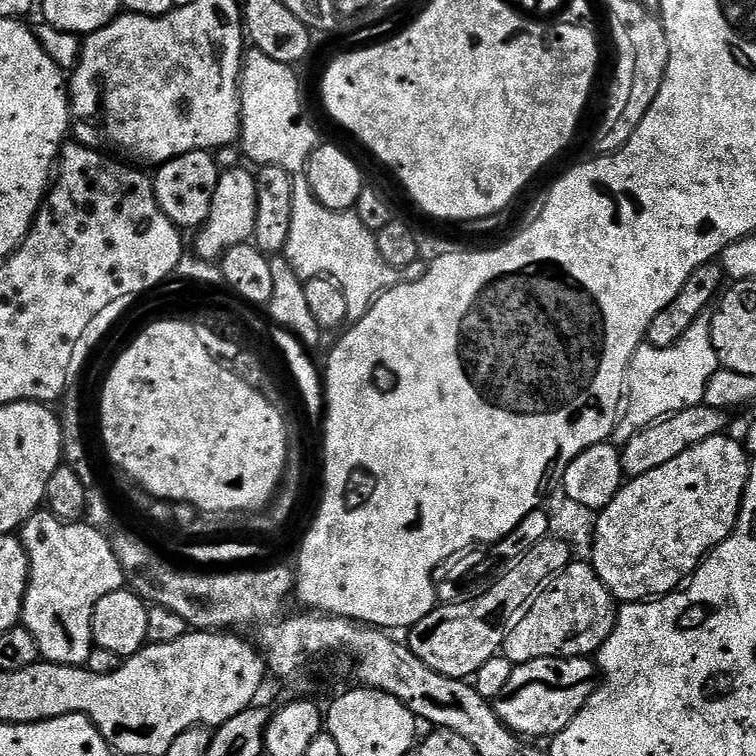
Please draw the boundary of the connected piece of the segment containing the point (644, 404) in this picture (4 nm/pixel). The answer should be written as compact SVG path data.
M708 314L699 316L690 330L686 330L686 334L682 334L682 338L670 346L655 348L647 342L640 344L628 367L626 403L612 431L611 443L623 446L646 426L657 424L665 416L673 416L676 412L704 403L706 384L721 367L714 350L712 317Z

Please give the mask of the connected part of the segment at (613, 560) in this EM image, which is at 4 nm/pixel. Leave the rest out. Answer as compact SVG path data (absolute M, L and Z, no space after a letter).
M728 434L706 438L706 442L698 442L667 460L663 466L658 466L658 470L631 477L619 494L599 509L595 517L590 563L617 601L643 602L679 589L696 571L701 560L733 532L748 485L748 459L745 445L731 440Z

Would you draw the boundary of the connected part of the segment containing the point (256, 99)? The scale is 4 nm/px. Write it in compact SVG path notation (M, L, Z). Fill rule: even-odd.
M249 47L244 53L240 65L240 138L244 144L244 152L256 163L256 166L276 164L279 168L299 174L305 171L308 159L318 147L316 128L304 109L304 92L300 89L300 80L296 77L297 69L291 64L276 62L270 54L262 54L262 50Z

